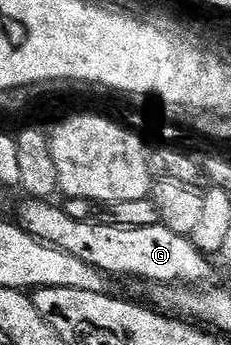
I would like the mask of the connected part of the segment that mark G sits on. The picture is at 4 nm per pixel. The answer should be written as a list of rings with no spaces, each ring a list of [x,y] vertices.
[[[27,198],[26,204],[18,211],[17,222],[32,237],[41,243],[48,243],[51,247],[60,249],[72,257],[80,257],[88,265],[101,271],[107,277],[113,275],[135,275],[138,279],[148,279],[152,285],[202,285],[207,282],[210,275],[211,260],[196,246],[189,235],[172,233],[162,222],[156,225],[144,225],[144,229],[128,229],[124,225],[108,225],[96,221],[76,221],[68,217],[65,206],[45,199]]]

